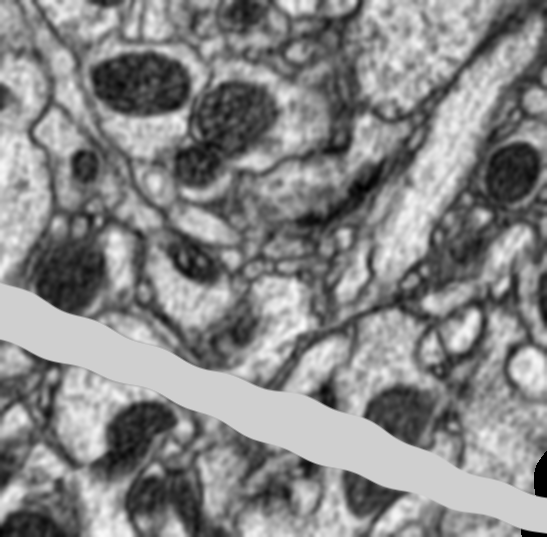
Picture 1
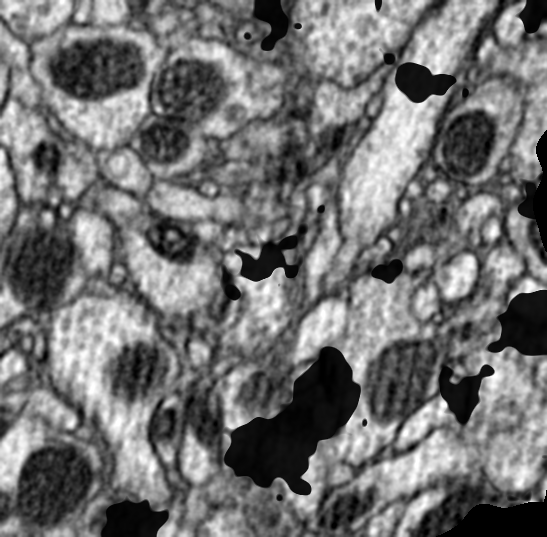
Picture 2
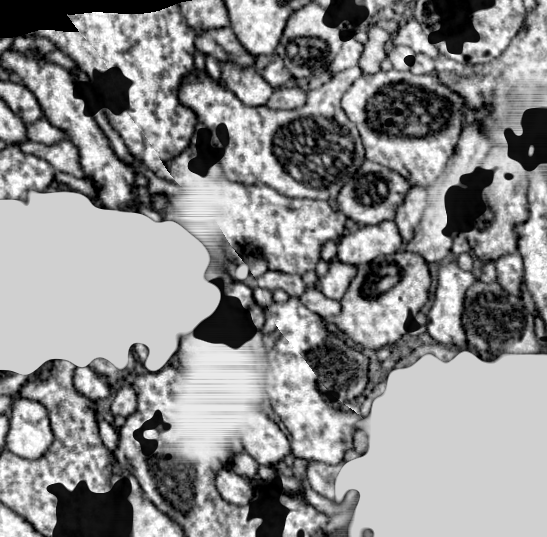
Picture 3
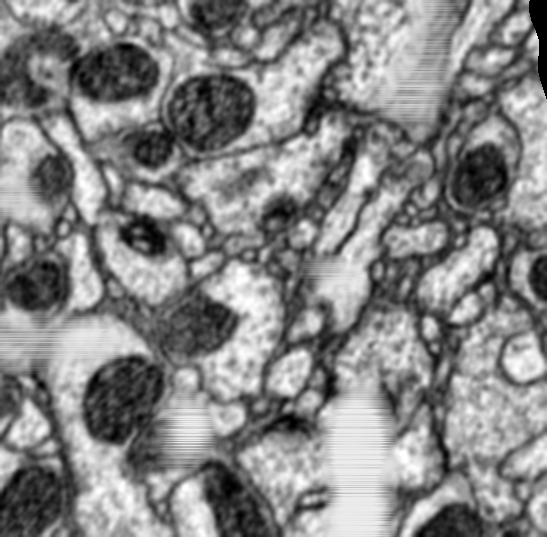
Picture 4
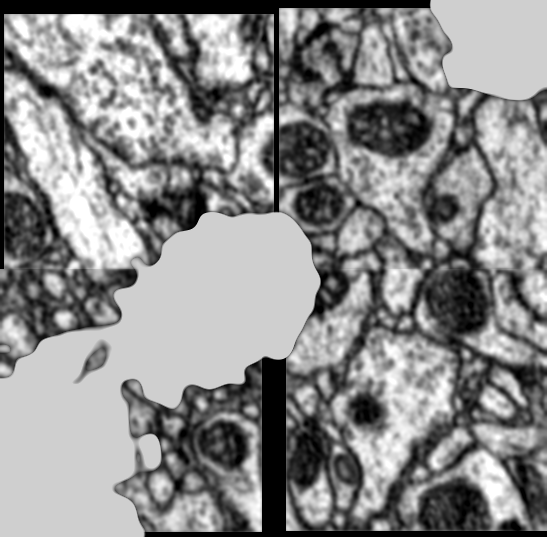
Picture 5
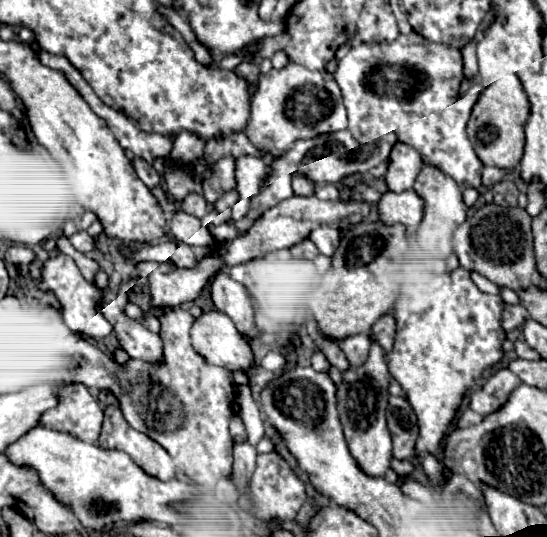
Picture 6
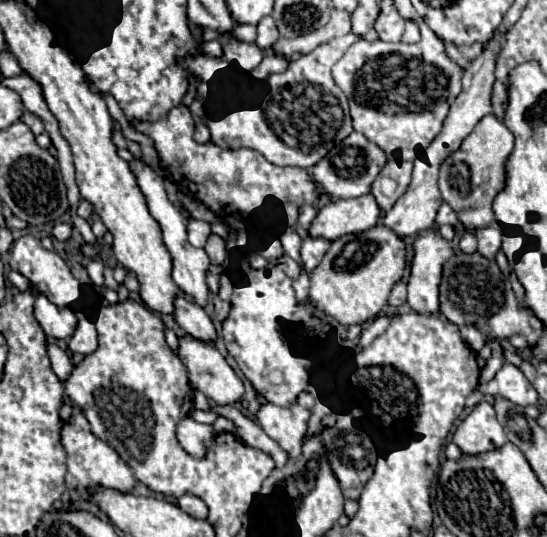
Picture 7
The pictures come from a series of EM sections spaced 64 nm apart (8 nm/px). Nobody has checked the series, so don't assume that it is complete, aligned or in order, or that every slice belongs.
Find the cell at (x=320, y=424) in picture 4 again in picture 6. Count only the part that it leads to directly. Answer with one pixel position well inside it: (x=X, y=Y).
(x=244, y=455)

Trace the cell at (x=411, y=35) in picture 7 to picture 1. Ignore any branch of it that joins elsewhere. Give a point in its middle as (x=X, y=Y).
(x=130, y=29)

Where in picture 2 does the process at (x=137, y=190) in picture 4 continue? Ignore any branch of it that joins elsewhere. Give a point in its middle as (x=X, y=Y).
(x=183, y=204)

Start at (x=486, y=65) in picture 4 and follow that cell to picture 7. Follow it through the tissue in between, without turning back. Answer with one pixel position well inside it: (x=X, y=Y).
(x=10, y=66)

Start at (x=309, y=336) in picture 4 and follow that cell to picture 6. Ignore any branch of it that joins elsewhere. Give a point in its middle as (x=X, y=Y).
(x=183, y=256)

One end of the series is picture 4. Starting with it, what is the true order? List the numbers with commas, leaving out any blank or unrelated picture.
4, 3, 7, 1, 2, 5, 6

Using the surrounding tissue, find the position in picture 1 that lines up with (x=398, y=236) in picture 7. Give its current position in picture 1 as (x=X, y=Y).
(x=143, y=234)

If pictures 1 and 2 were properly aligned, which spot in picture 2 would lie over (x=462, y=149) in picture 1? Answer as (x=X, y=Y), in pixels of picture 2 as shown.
(x=420, y=118)

